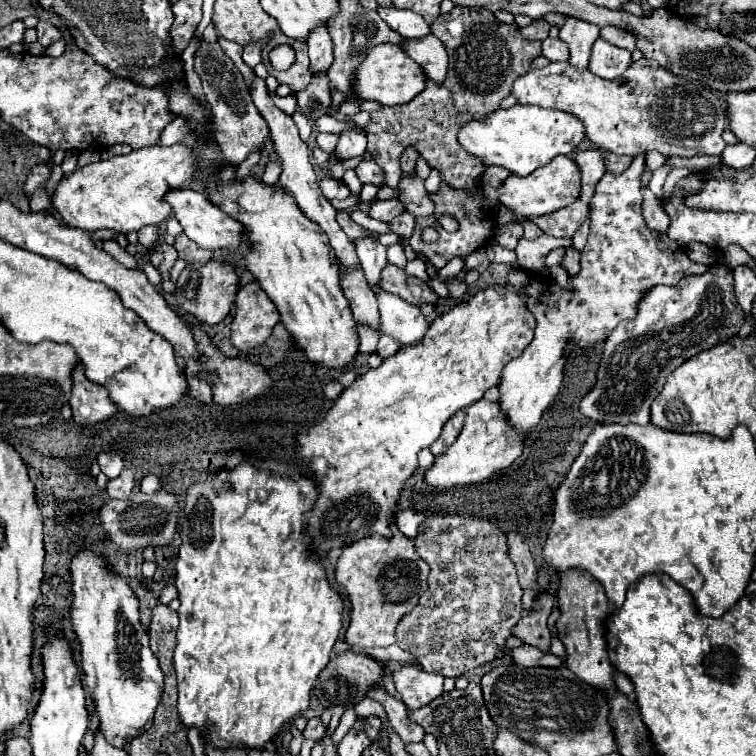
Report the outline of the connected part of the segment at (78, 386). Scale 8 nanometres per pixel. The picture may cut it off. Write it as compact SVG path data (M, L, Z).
M78 364L72 372L74 388L72 388L72 398L70 406L74 412L74 422L80 426L104 422L112 418L118 408L110 402L106 388L90 382L84 374L84 366Z

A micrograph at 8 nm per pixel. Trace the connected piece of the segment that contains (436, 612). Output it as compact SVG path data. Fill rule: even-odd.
M432 514L420 524L414 546L418 556L430 566L428 592L420 598L418 606L400 620L396 628L398 646L412 652L426 672L440 676L458 678L480 664L492 662L512 636L512 626L522 618L522 588L516 578L516 566L508 554L506 534L488 520Z

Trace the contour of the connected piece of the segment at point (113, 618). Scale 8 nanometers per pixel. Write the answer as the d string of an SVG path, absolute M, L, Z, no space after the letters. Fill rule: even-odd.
M80 552L72 560L70 572L74 580L72 584L74 600L70 606L70 620L80 642L80 658L82 658L80 666L84 672L84 682L88 686L96 716L100 720L98 732L102 732L104 738L110 740L112 746L126 748L132 738L140 736L142 732L150 728L154 710L164 692L164 674L160 670L156 656L150 650L148 632L142 628L140 618L138 618L138 598L134 596L126 578L114 576L106 568L106 562L90 552Z

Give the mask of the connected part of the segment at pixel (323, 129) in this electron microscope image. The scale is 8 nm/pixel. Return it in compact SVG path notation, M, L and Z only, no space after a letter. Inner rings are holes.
M323 115L315 122L315 127L320 133L340 133L353 126L353 121L342 122L329 115Z

